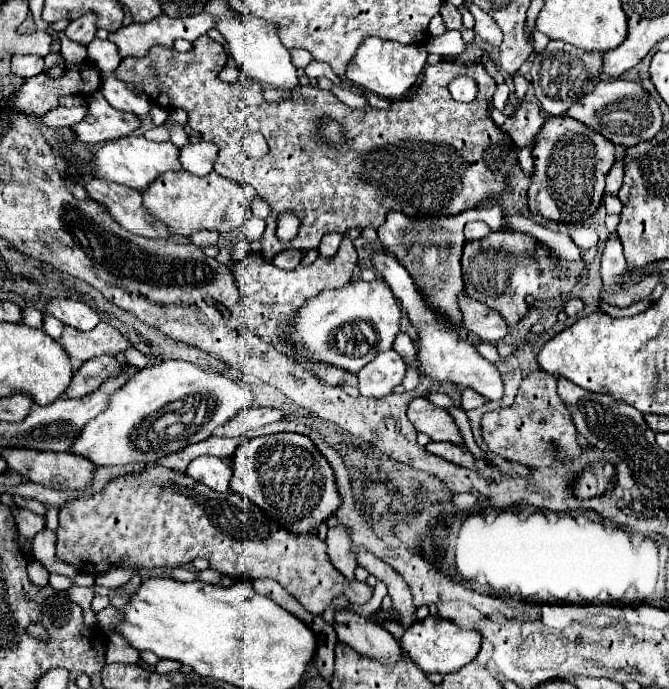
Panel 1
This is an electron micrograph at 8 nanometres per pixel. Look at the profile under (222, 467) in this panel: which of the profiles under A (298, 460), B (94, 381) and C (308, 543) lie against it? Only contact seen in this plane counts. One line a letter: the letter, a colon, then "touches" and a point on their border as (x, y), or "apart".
A: touches (231, 473)
B: apart
C: touches (205, 484)

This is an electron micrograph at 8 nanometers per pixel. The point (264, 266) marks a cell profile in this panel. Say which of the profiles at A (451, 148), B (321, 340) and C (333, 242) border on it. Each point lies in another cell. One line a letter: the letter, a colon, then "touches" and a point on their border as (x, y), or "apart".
A: touches (265, 258)
B: touches (298, 309)
C: touches (335, 252)

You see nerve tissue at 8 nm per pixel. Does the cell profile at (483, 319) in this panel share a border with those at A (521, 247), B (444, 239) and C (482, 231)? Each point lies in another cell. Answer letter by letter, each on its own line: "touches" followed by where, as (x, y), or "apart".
A: touches (487, 306)
B: touches (459, 308)
C: apart

